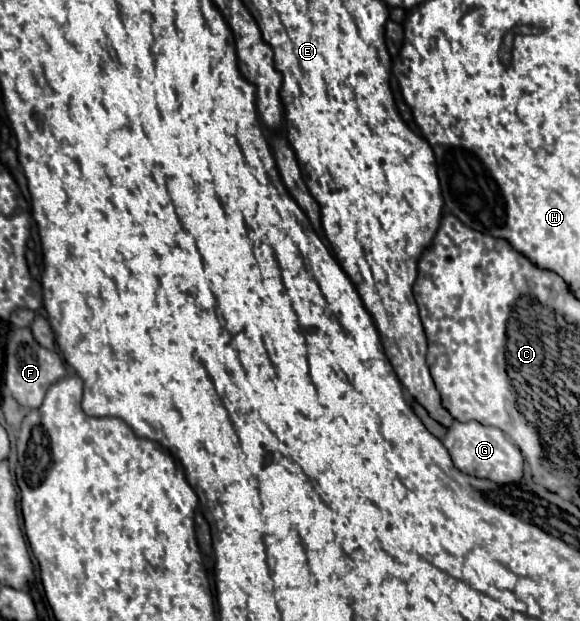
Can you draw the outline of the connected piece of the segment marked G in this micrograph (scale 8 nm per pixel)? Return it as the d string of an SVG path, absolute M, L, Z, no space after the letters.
M454 421L452 427L448 429L446 437L442 439L442 443L448 449L456 469L460 469L466 475L474 475L474 477L480 477L480 479L490 479L490 481L500 483L500 485L518 483L522 479L522 465L524 465L522 453L496 427L486 427L478 421L468 421L468 423Z

